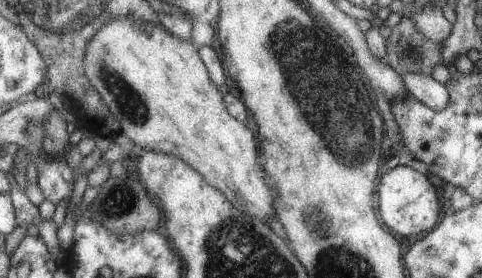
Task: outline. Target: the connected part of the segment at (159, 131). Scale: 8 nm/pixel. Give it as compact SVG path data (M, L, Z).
M117 16L108 21L84 55L87 77L97 88L119 124L119 133L139 145L145 152L161 152L182 159L239 211L247 212L261 221L273 213L273 195L257 163L255 137L247 127L227 113L217 86L209 79L208 71L198 54L198 48L190 41L175 37L159 24L145 20Z

